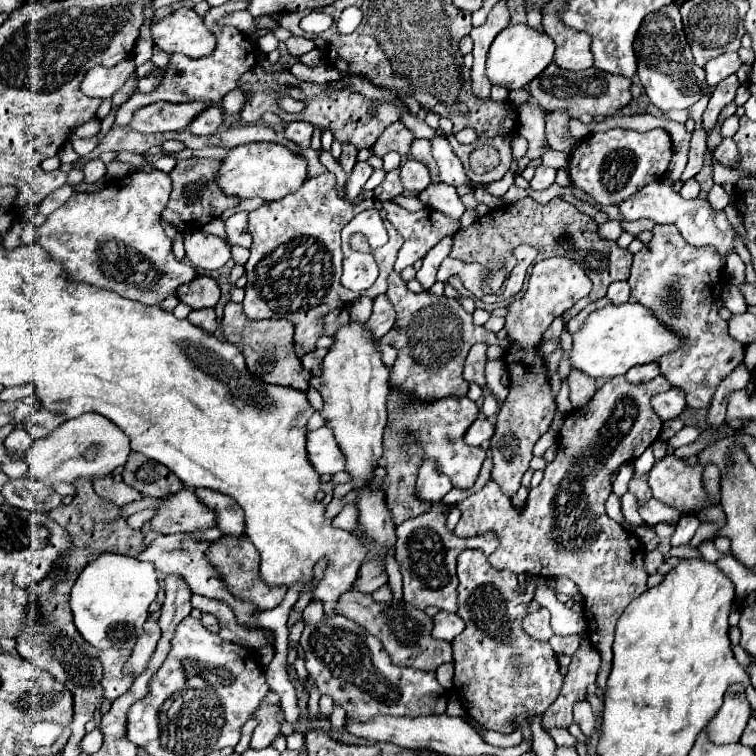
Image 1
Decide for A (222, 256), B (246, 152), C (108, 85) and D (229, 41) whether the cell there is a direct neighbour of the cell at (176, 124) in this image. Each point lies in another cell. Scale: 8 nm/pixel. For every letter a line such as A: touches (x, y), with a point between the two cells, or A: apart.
A: apart
B: apart
C: apart
D: touches (169, 102)

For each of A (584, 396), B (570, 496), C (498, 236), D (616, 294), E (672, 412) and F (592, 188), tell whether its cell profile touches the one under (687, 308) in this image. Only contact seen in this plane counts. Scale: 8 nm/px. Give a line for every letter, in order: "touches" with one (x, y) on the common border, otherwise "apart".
A: apart
B: touches (666, 379)
C: touches (630, 268)
D: touches (629, 288)
E: touches (682, 393)
F: apart

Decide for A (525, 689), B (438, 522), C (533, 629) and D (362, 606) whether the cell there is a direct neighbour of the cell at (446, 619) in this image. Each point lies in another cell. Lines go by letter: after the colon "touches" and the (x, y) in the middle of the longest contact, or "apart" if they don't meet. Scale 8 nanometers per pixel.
A: touches (463, 622)
B: touches (448, 610)
C: apart
D: touches (433, 636)

